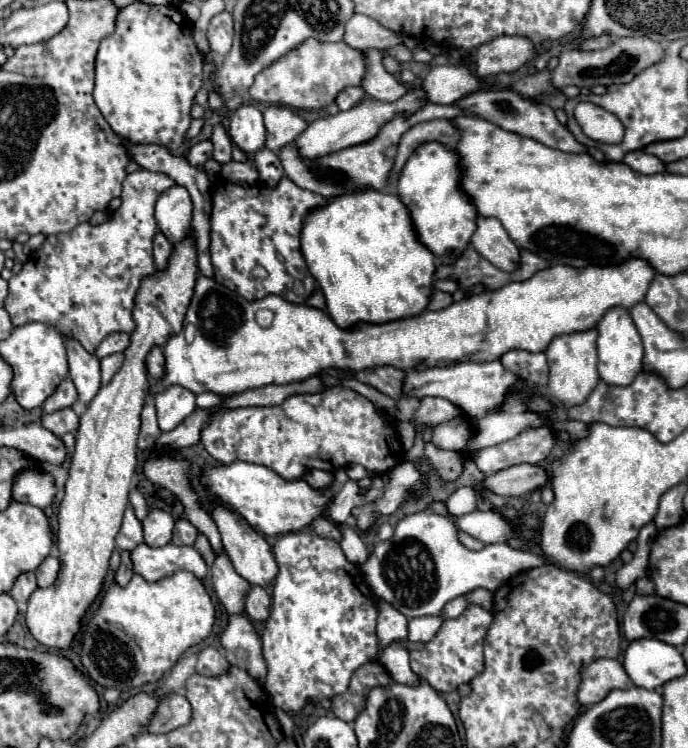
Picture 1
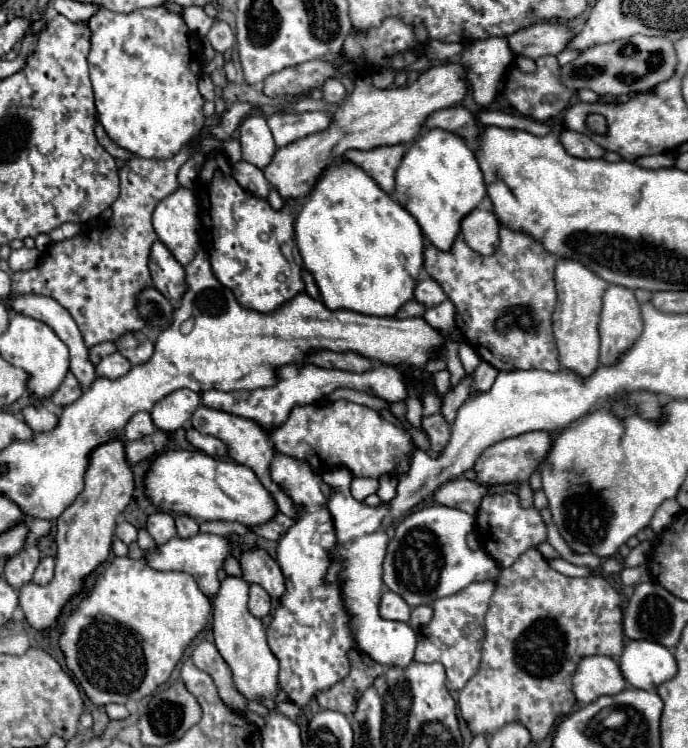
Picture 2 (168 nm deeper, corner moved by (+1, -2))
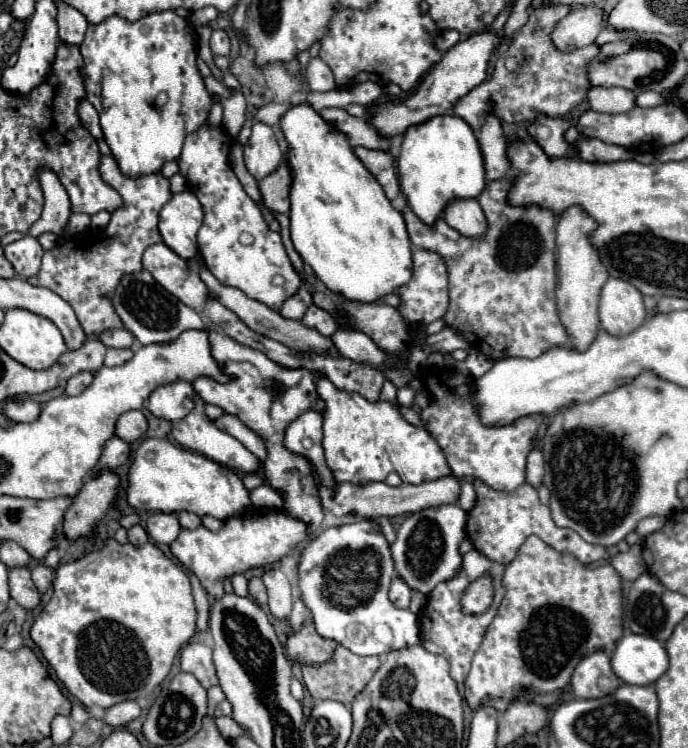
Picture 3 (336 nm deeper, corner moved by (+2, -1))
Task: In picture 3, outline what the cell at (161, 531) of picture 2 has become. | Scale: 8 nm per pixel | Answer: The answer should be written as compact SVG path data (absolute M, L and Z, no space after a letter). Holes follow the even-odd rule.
M155 512L147 518L147 534L159 542L159 544L171 544L179 536L179 520L177 514L165 514L165 512Z

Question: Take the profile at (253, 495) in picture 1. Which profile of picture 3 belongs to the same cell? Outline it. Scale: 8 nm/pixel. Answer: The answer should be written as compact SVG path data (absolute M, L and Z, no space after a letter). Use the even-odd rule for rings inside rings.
M147 438L137 448L129 468L127 502L129 506L147 512L187 510L197 516L209 514L219 520L227 520L233 512L241 512L241 508L253 508L249 490L231 468L161 438Z

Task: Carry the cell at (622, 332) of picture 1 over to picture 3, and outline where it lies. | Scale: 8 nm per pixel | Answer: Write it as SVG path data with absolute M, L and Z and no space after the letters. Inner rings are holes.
M609 278L599 298L601 330L611 336L627 336L643 324L645 316L643 294L625 280Z

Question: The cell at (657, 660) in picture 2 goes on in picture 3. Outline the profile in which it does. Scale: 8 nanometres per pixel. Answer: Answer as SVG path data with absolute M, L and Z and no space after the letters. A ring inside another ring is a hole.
M627 634L617 642L611 664L621 682L653 686L667 672L669 658L663 644L655 638Z

